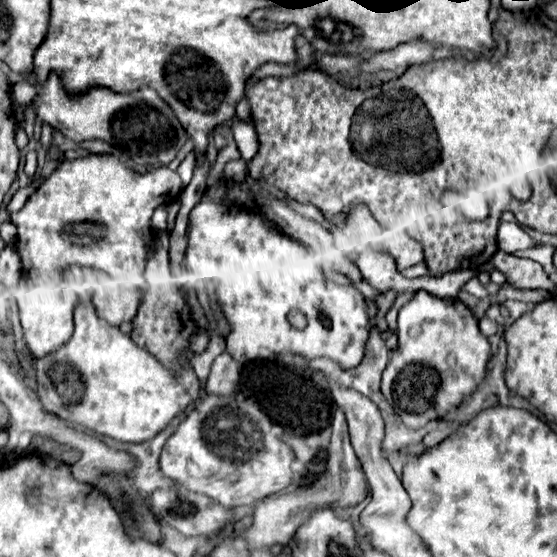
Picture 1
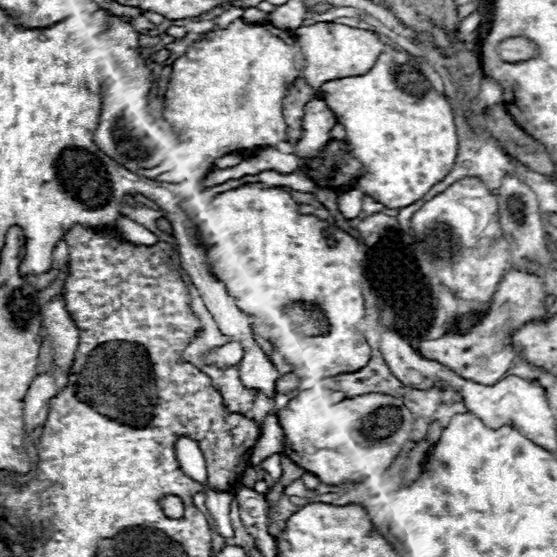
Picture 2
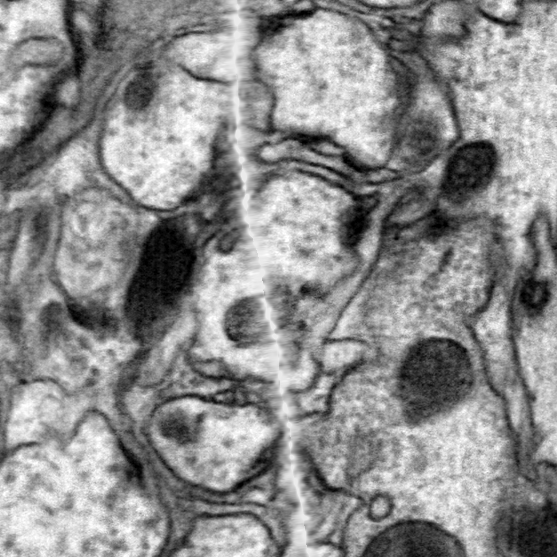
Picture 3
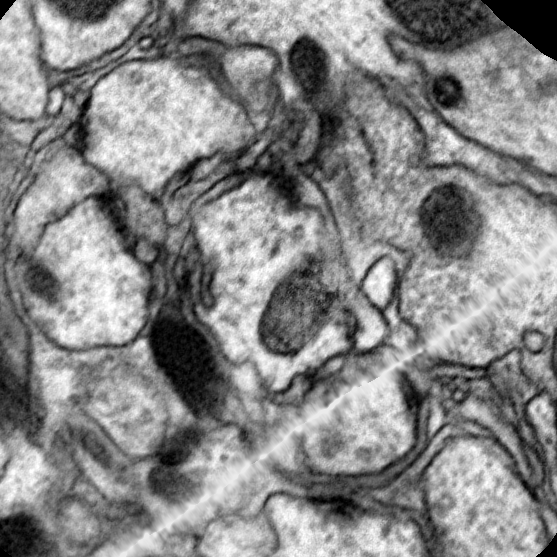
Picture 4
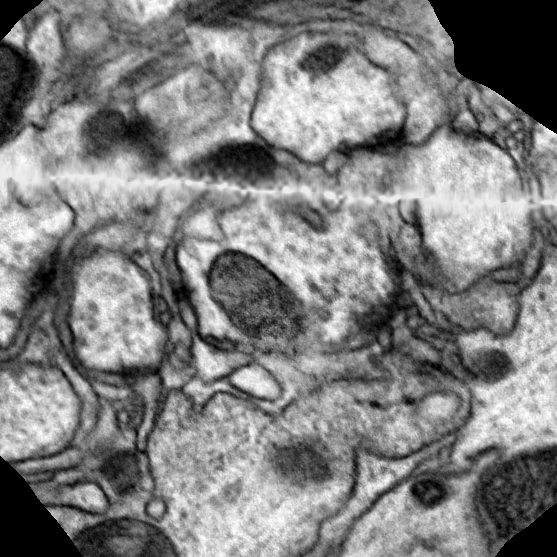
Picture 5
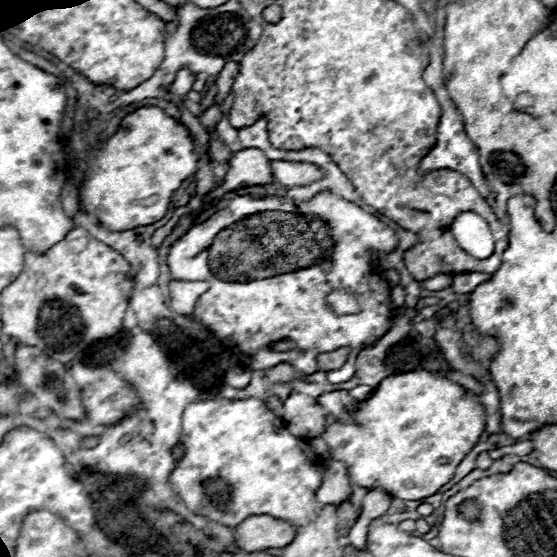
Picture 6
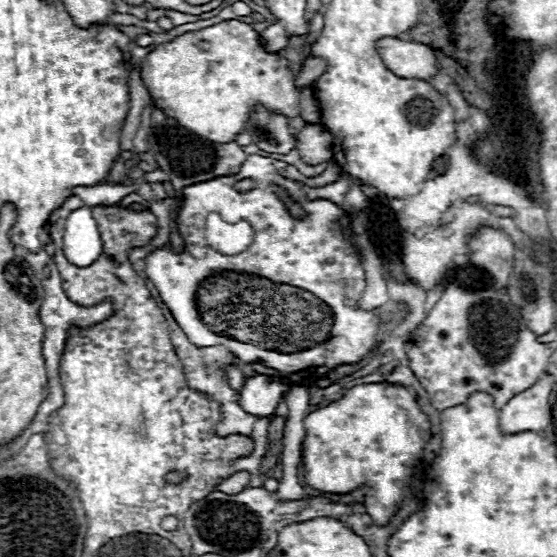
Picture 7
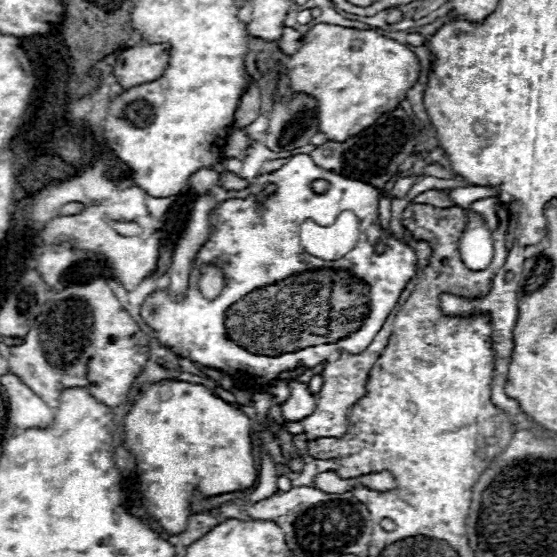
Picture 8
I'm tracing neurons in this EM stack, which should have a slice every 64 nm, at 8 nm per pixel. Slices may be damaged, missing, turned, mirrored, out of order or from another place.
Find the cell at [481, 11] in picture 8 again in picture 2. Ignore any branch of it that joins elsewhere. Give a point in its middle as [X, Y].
[129, 130]

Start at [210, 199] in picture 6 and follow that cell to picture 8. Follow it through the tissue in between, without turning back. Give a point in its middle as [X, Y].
[297, 403]

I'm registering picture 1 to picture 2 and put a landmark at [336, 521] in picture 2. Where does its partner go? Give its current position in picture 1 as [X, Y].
[524, 356]

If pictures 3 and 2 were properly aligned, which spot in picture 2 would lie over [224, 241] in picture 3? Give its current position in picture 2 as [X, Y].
[335, 238]

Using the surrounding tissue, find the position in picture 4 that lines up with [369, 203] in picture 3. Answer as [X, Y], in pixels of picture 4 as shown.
[276, 168]

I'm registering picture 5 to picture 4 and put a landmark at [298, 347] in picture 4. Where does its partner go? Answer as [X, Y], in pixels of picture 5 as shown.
[214, 286]

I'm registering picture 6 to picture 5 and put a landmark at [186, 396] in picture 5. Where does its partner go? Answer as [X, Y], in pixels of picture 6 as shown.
[246, 130]

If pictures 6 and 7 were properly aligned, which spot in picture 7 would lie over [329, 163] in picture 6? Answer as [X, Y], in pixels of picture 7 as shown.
[182, 362]

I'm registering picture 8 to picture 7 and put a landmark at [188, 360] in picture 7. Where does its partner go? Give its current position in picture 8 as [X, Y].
[368, 360]

